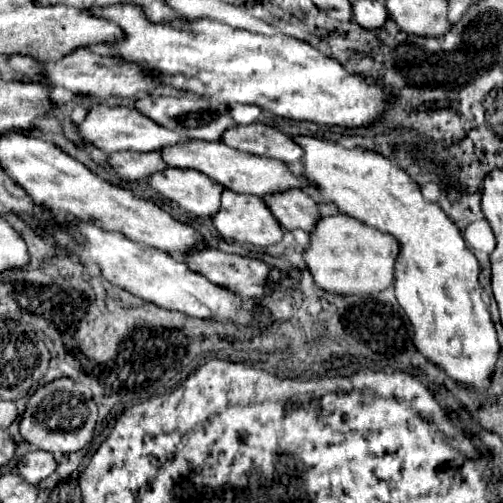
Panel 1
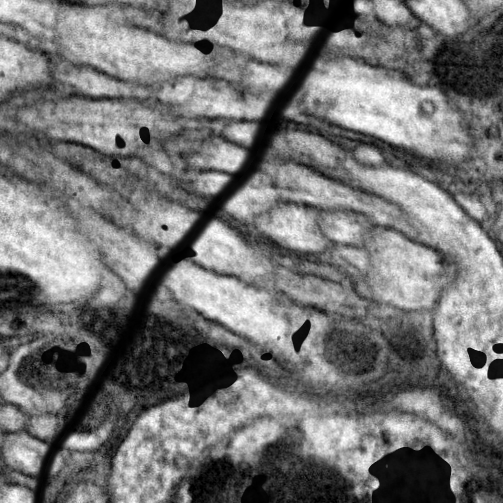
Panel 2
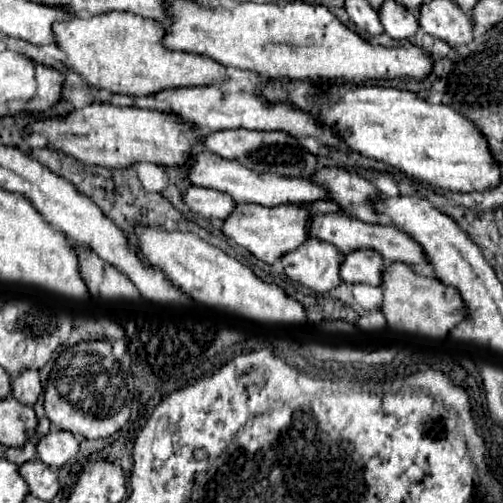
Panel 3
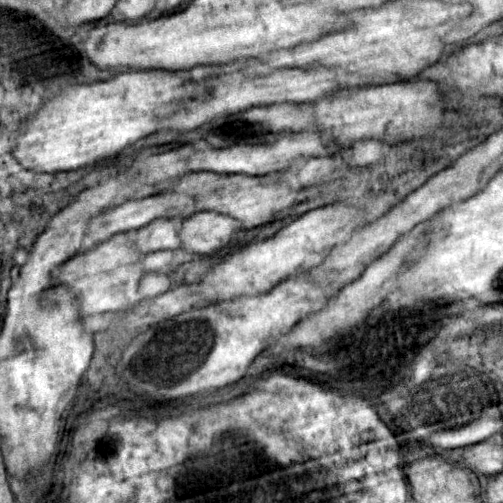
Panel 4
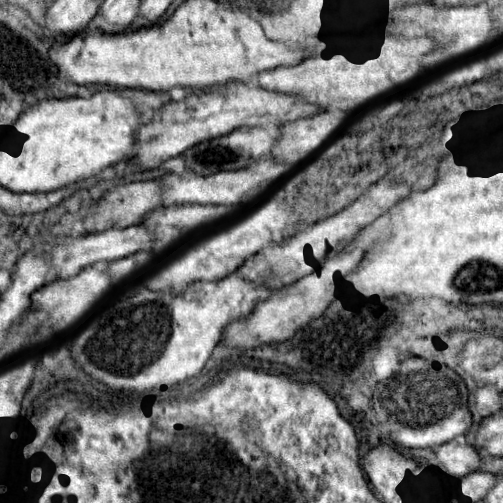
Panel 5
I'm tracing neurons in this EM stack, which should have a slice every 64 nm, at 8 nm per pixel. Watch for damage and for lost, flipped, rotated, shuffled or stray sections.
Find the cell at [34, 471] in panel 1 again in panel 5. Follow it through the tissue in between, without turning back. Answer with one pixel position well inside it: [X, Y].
[457, 457]

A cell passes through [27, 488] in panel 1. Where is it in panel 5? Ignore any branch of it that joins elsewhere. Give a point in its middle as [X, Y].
[473, 488]

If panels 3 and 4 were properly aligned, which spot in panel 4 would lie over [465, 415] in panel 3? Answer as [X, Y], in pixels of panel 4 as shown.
[75, 439]

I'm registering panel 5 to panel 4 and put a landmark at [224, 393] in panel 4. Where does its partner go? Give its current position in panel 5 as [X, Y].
[184, 386]

